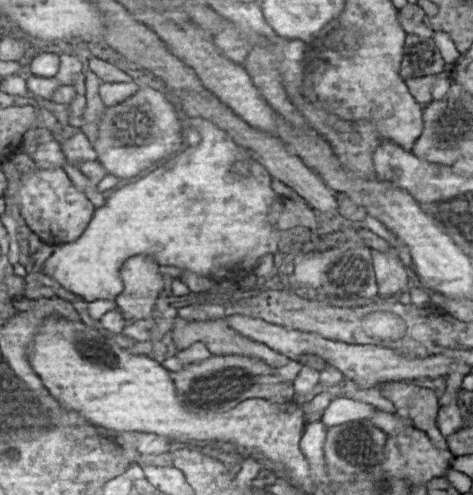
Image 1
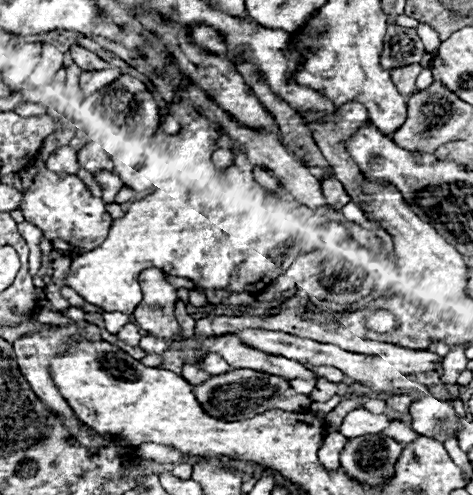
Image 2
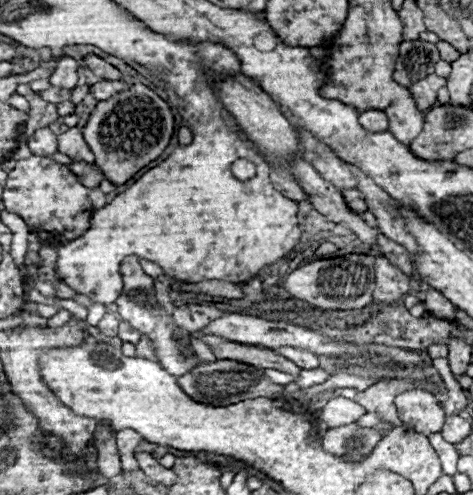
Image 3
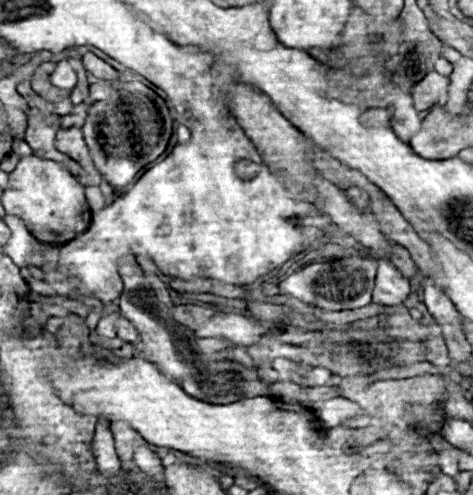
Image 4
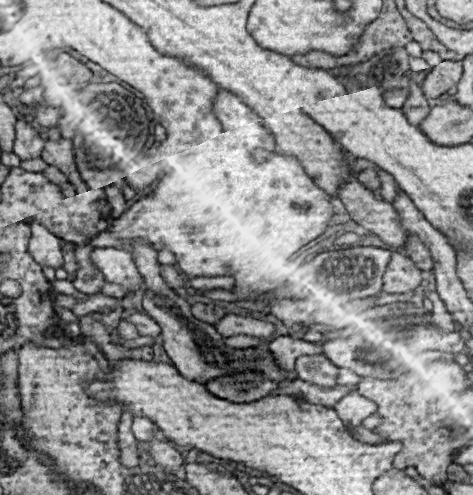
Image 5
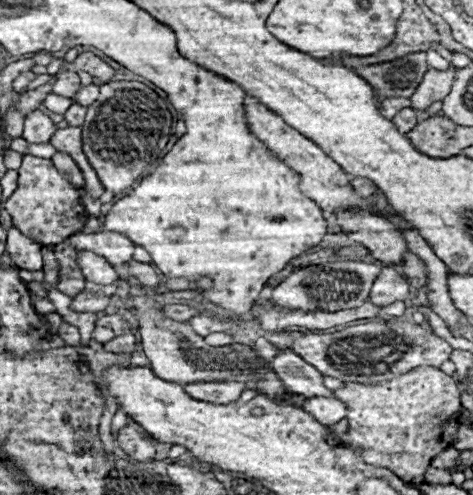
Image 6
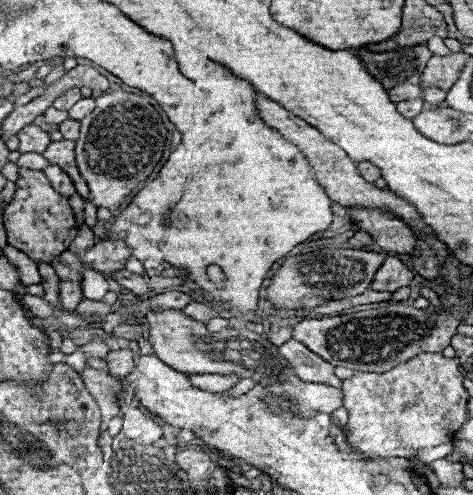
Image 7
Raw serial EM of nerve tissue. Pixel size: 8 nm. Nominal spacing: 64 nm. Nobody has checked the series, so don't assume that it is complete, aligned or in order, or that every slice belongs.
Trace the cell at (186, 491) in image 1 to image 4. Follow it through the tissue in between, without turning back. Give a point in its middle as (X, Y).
(149, 462)

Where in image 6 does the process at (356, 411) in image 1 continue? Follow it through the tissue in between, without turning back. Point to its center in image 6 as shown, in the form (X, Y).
(328, 410)

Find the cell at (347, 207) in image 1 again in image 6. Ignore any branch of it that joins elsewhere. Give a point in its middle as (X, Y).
(365, 189)

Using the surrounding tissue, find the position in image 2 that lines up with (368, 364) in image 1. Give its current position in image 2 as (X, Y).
(386, 375)

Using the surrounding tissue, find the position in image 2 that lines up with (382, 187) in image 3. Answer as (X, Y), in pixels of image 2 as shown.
(364, 176)

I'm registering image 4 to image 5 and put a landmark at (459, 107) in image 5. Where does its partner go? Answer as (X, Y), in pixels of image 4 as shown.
(448, 120)

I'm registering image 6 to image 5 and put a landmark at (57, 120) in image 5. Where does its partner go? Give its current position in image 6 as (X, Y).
(67, 109)

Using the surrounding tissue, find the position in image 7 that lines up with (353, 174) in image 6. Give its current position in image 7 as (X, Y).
(357, 161)

